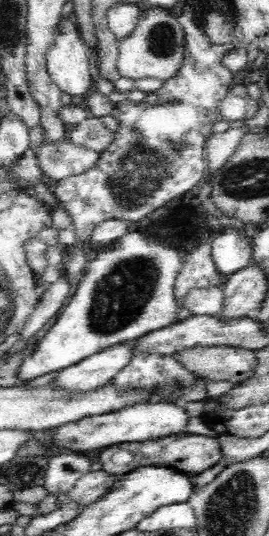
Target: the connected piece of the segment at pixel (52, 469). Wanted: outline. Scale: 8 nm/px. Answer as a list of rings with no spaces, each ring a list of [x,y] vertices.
[[[60,454],[49,460],[44,471],[44,489],[47,495],[69,495],[76,482],[90,471],[90,460],[84,454]]]

